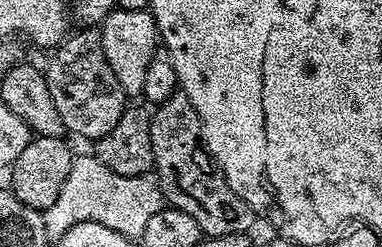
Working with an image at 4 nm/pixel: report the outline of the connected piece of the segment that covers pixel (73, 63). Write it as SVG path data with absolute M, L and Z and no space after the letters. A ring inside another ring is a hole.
M81 28L77 31L78 34L70 33L52 51L53 59L44 75L51 100L55 100L59 116L63 116L66 131L70 135L78 134L81 138L96 140L107 136L107 132L119 124L119 116L123 116L127 105L127 95L119 80L115 80L115 72L111 72L111 64L107 62L101 43L100 29Z

